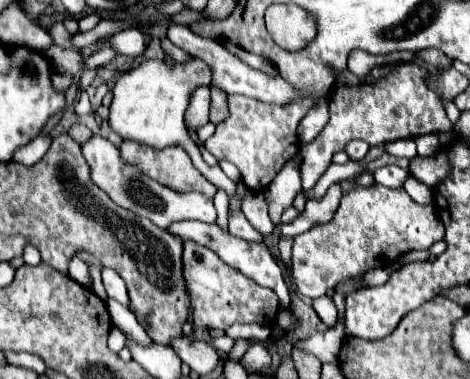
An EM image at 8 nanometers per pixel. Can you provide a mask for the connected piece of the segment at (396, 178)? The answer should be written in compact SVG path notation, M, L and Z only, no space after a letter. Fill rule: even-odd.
M388 164L384 168L378 168L374 172L374 178L378 184L388 186L388 188L402 188L404 186L404 178L408 178L408 170L396 166L396 164Z

